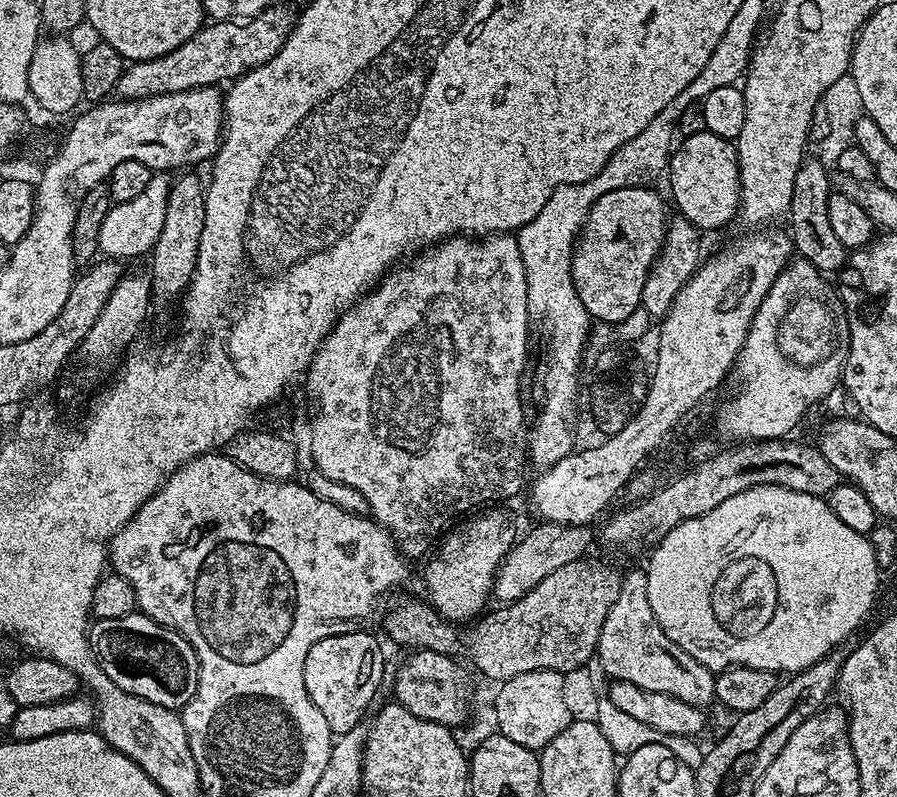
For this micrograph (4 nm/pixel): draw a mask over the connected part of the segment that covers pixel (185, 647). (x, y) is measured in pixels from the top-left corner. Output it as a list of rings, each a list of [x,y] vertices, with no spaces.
[[[133,614],[117,620],[96,620],[90,632],[94,637],[96,660],[114,686],[173,710],[183,709],[184,704],[194,698],[200,663],[190,642],[174,629],[163,628],[149,616]]]

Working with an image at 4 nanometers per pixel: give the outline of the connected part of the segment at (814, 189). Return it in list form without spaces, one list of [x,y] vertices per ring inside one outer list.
[[[805,158],[798,166],[798,174],[794,178],[794,198],[790,198],[786,213],[786,228],[799,259],[810,262],[819,272],[836,274],[846,263],[846,249],[842,242],[838,242],[838,234],[834,234],[830,226],[828,199],[834,190],[834,184],[828,181],[827,170],[826,164],[817,158]]]

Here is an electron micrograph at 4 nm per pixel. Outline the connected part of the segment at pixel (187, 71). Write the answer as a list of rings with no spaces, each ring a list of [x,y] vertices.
[[[276,2],[264,12],[260,12],[257,16],[252,16],[243,22],[217,20],[209,23],[207,26],[200,27],[194,34],[194,38],[182,42],[182,46],[178,46],[178,50],[174,50],[170,54],[162,54],[153,60],[138,60],[129,63],[117,80],[115,95],[121,100],[145,100],[147,96],[165,96],[171,92],[185,92],[191,88],[220,86],[223,85],[223,80],[225,82],[239,80],[250,70],[262,66],[270,58],[274,58],[276,51],[284,45],[286,38],[291,34],[297,19],[298,16],[295,11],[292,13],[290,9],[283,8],[280,2]]]

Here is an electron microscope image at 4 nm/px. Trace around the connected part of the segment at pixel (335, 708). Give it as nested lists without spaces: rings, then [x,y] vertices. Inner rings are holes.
[[[365,630],[338,634],[330,638],[322,638],[322,642],[314,642],[310,646],[310,654],[306,654],[306,666],[304,677],[306,678],[306,694],[308,700],[318,706],[318,710],[326,717],[333,734],[339,734],[346,730],[354,730],[365,719],[364,711],[372,704],[380,683],[384,680],[384,652],[380,644]]]

